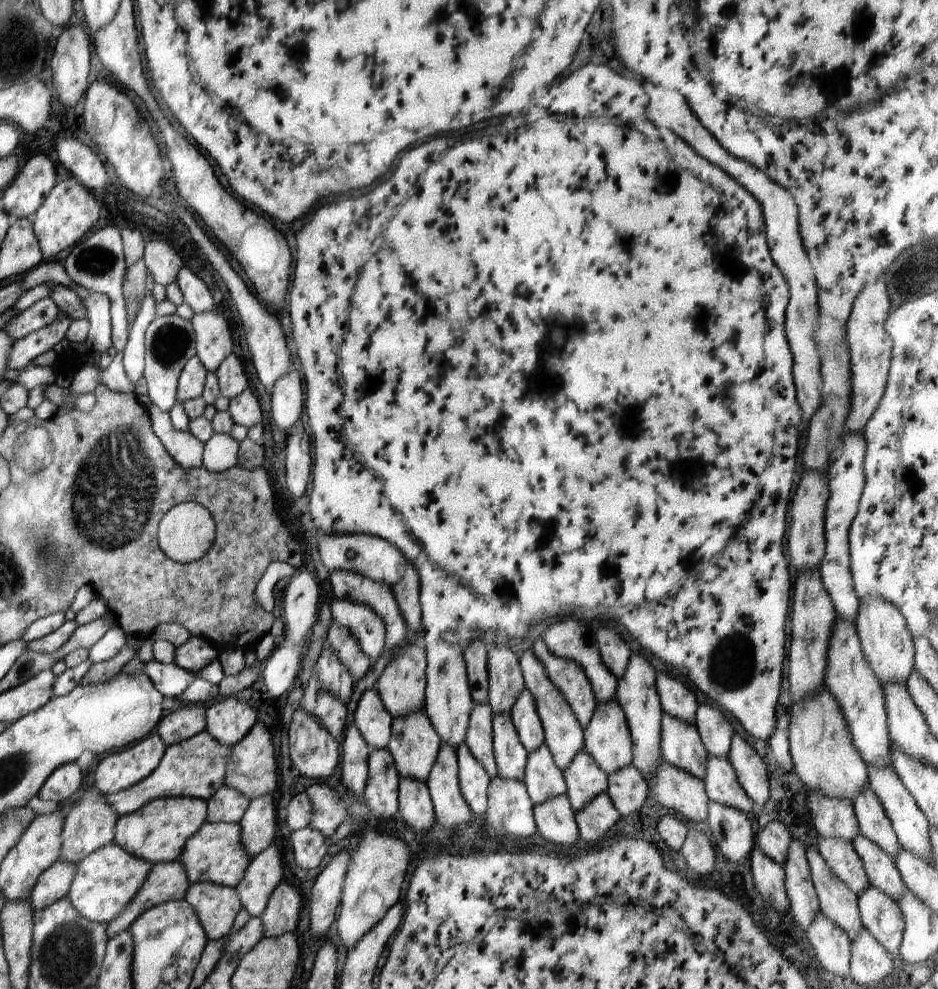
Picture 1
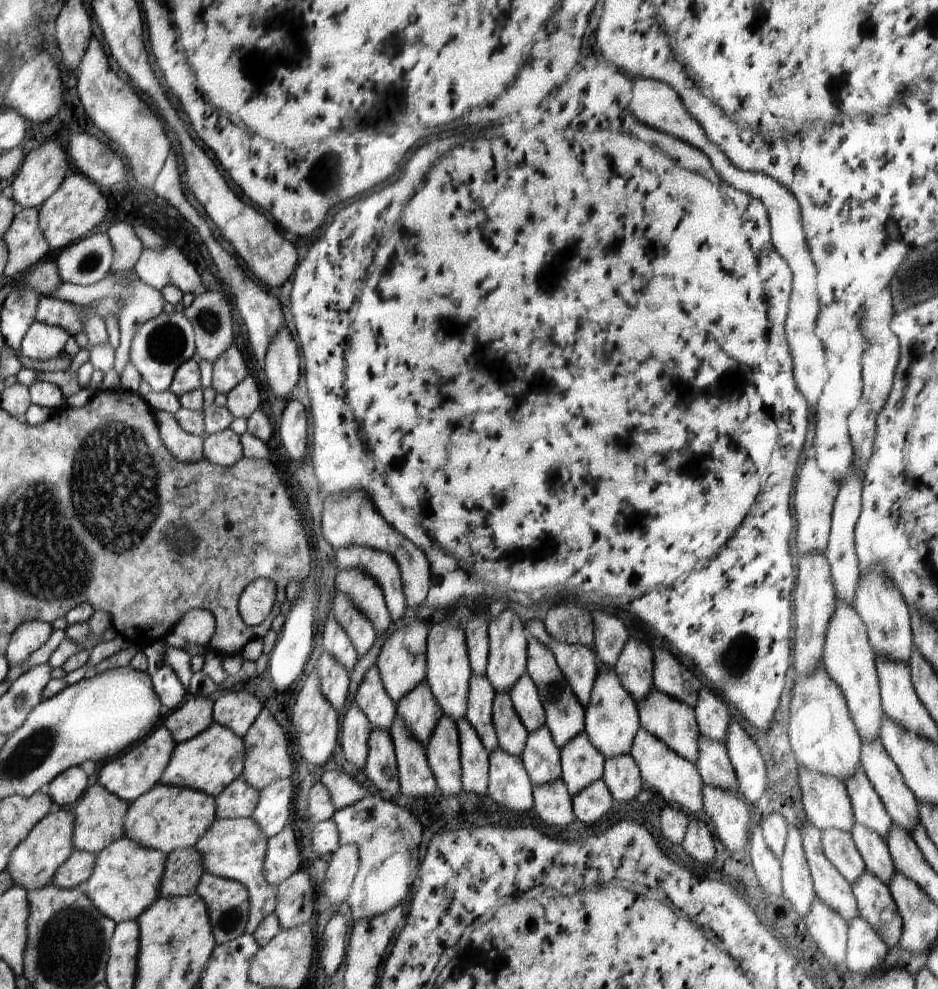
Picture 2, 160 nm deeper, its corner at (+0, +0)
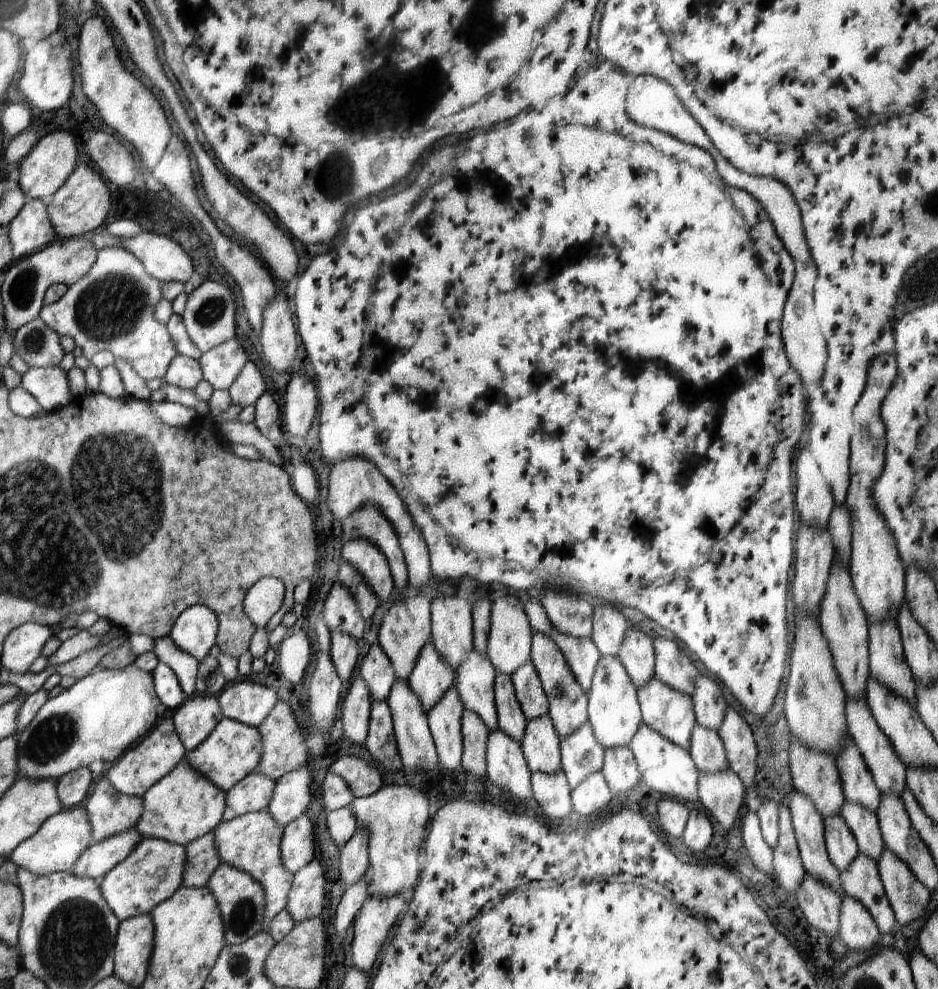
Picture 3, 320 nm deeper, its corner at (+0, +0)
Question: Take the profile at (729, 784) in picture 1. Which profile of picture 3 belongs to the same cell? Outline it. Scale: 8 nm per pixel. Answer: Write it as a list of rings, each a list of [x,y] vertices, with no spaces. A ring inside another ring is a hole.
[[[694,725],[687,750],[700,773],[715,773],[729,766],[723,740],[715,730]]]

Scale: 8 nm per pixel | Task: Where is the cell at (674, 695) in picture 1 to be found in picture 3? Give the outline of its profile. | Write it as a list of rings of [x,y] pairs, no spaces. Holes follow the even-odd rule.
[[[657,637],[653,640],[655,650],[654,677],[666,686],[692,696],[699,672],[690,656],[676,640]]]

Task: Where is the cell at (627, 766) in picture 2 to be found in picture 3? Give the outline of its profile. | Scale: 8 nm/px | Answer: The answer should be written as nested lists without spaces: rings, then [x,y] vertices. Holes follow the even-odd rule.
[[[629,747],[606,749],[604,766],[601,771],[615,798],[631,792],[641,780],[637,762]]]

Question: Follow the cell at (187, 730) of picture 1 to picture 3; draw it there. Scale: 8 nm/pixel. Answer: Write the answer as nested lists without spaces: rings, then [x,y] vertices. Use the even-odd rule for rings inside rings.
[[[194,694],[174,710],[173,723],[188,752],[197,749],[224,718],[218,701],[213,695]]]

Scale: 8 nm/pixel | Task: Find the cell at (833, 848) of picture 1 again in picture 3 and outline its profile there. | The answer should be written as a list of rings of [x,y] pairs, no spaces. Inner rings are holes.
[[[840,814],[824,817],[823,823],[828,858],[839,871],[846,870],[859,853],[854,835]]]

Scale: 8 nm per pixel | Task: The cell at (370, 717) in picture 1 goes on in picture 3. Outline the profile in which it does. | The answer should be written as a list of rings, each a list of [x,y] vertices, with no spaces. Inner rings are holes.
[[[379,642],[373,643],[360,666],[360,677],[366,681],[372,701],[385,701],[395,681],[392,663]]]

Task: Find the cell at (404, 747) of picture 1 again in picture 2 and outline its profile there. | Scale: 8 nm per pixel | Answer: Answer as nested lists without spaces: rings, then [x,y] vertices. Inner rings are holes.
[[[427,680],[405,694],[396,704],[399,720],[407,726],[411,737],[427,745],[438,719],[444,714],[442,707],[431,693]]]

